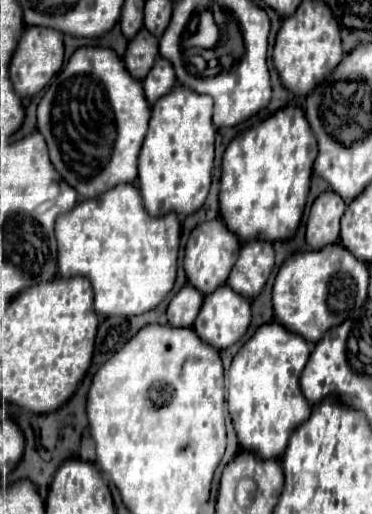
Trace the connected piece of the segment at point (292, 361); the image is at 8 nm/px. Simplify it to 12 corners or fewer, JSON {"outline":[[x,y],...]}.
{"outline":[[259,326],[229,368],[241,448],[285,452],[311,414],[309,342]]}

